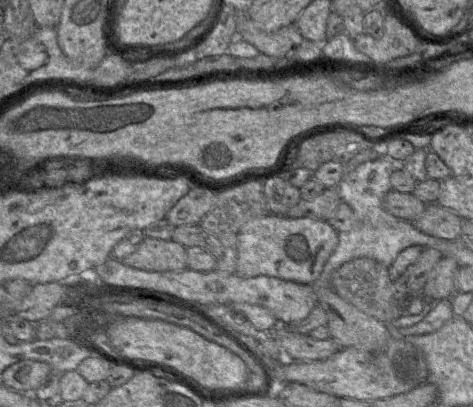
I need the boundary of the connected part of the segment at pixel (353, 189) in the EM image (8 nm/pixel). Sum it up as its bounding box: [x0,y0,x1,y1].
[311,156,442,288]

